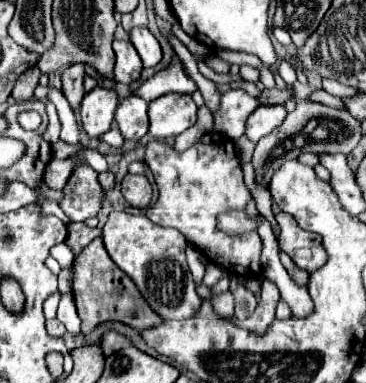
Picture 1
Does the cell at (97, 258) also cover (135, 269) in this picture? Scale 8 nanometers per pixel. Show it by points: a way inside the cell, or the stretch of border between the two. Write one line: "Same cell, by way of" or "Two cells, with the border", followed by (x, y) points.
Two cells, with the border (103, 236), (105, 250), (108, 252), (109, 258), (112, 258), (112, 261), (132, 279), (140, 290), (142, 297), (148, 302), (148, 305), (163, 320)

